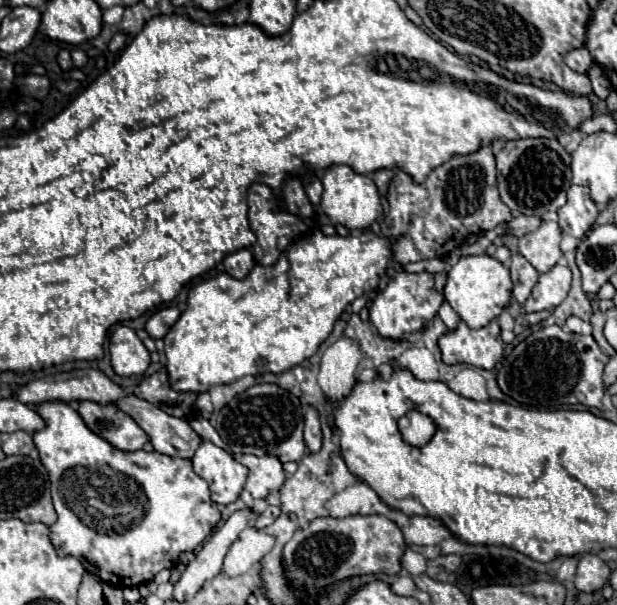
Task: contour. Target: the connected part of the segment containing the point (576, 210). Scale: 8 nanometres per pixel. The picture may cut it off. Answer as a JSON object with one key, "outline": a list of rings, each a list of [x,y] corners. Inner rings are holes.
{"outline":[[[570,186],[570,190],[568,190],[568,200],[566,200],[566,204],[558,210],[558,226],[562,228],[562,232],[580,238],[580,236],[584,236],[584,234],[592,228],[592,224],[594,224],[596,218],[598,218],[598,206],[596,206],[596,202],[590,198],[590,188],[588,188],[588,186]]]}

